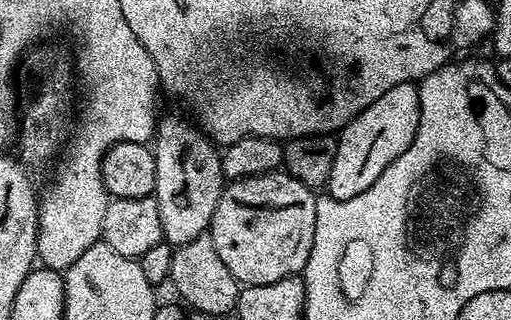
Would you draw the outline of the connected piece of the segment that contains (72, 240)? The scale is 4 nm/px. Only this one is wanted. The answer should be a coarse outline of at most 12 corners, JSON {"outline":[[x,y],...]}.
{"outline":[[53,179],[36,255],[63,273],[101,239],[102,180]]}

